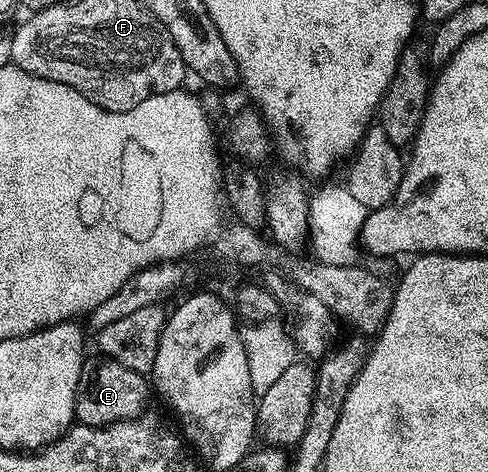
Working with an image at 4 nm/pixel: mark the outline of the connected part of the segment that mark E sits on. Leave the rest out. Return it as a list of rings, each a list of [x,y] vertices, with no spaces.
[[[108,358],[86,359],[75,398],[73,411],[76,423],[92,428],[105,428],[108,424],[118,424],[124,420],[133,420],[146,411],[145,403],[151,396],[151,384],[142,373],[127,370],[119,362]]]

